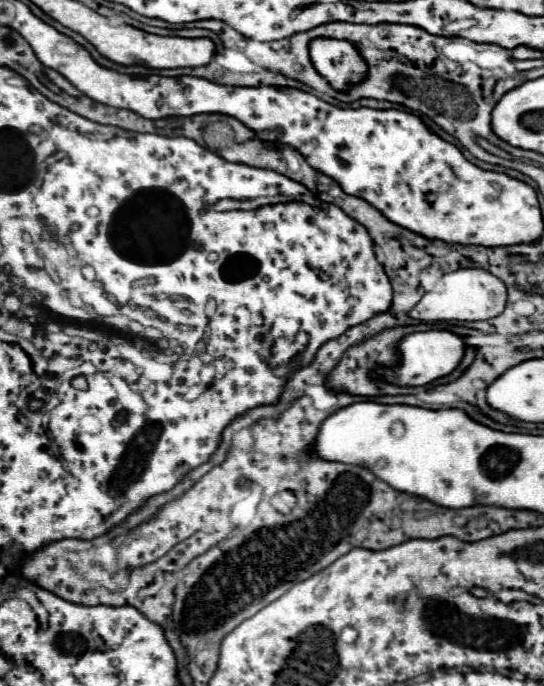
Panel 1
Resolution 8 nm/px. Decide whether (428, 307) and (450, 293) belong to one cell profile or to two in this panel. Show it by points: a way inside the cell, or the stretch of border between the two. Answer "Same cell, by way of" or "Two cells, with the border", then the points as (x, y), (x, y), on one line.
Same cell, by way of (440, 304)

